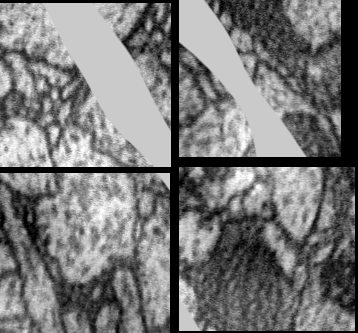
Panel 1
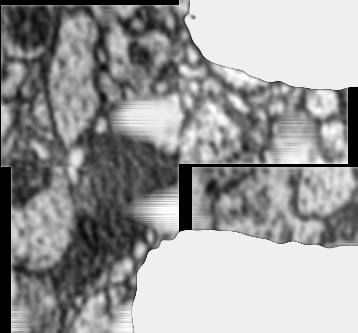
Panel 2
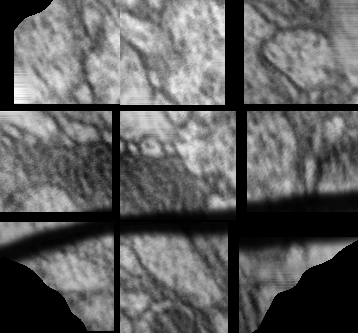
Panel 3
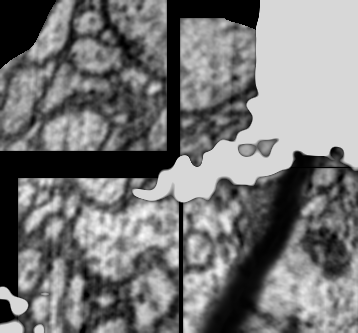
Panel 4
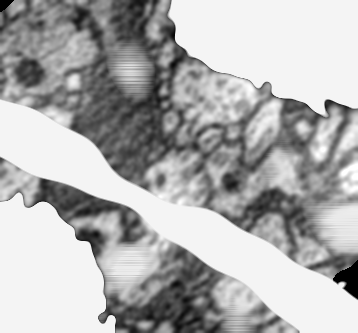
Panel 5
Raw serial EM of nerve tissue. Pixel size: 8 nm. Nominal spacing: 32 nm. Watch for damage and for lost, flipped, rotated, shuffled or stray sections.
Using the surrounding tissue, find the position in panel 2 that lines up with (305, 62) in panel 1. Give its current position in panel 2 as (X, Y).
(58, 292)

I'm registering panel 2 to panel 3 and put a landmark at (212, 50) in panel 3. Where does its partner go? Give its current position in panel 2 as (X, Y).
(276, 236)

